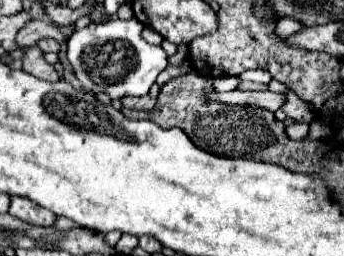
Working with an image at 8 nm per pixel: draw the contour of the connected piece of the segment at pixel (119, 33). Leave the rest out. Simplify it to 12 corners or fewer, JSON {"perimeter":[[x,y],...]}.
{"perimeter":[[138,19],[90,23],[68,39],[86,91],[142,97],[168,55]]}

